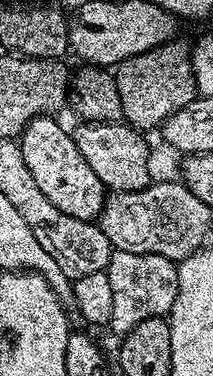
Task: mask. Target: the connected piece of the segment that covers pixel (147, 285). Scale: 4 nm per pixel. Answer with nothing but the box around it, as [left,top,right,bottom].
[106,250,179,337]

